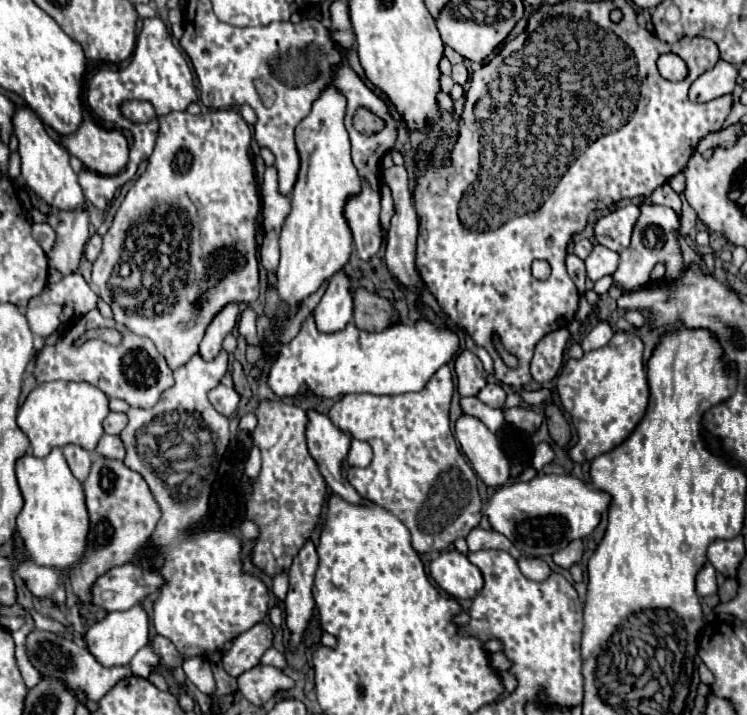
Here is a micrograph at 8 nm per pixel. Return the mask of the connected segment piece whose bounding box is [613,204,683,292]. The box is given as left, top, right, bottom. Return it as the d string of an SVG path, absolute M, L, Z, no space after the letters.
M641 204L639 206L639 218L637 218L635 228L633 228L631 244L627 250L621 252L621 260L619 260L619 266L613 274L613 280L631 292L633 288L639 288L641 284L649 282L649 274L657 262L665 262L665 266L667 266L665 276L677 276L677 272L681 272L681 264L683 264L679 242L675 238L677 228L679 228L679 218L677 218L675 210L671 210L671 208L647 208L647 204Z

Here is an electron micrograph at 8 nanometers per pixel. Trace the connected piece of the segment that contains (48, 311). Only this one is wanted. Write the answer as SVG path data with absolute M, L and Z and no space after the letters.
M79 274L65 276L57 284L47 284L39 296L29 300L25 312L33 336L41 340L49 338L60 325L59 314L65 304L71 304L75 314L83 316L97 306L97 294Z

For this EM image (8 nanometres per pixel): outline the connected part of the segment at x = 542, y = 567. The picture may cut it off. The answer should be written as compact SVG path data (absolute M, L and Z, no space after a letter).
M521 556L517 558L517 564L519 564L519 570L529 578L529 580L545 580L549 574L551 574L551 568L539 560L539 558L529 558L529 556Z

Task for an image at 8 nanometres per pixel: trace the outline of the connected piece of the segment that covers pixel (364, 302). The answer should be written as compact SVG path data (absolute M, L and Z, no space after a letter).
M357 286L351 290L355 310L353 310L353 322L359 330L367 332L381 332L389 324L397 322L399 316L391 302L387 298L381 298L373 292L367 292L365 288Z

